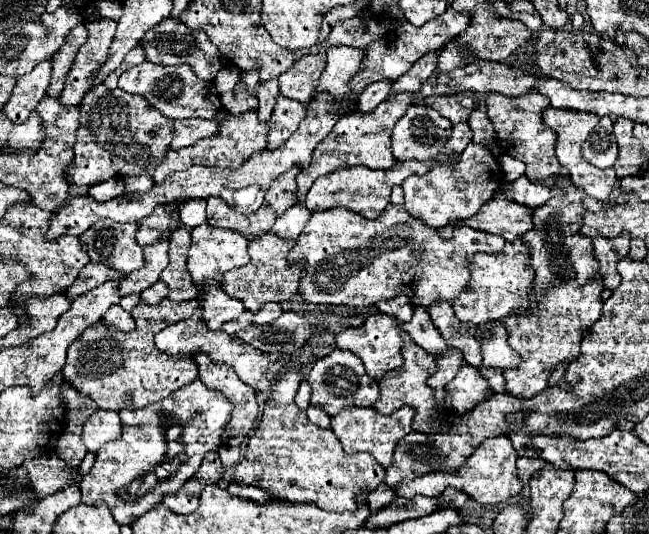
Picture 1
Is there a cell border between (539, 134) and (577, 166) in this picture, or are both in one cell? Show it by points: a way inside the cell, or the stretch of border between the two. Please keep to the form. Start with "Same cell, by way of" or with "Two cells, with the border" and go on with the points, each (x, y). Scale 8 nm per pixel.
Two cells, with the border (550, 106), (546, 107), (542, 111), (542, 121), (550, 129), (554, 130), (556, 138), (555, 154), (559, 163), (561, 164), (563, 171)

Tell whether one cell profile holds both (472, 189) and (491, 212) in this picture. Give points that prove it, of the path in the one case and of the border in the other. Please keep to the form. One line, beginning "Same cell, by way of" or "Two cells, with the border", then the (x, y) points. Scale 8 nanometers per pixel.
Two cells, with the border (438, 230), (446, 227), (446, 225), (473, 217), (502, 189)

